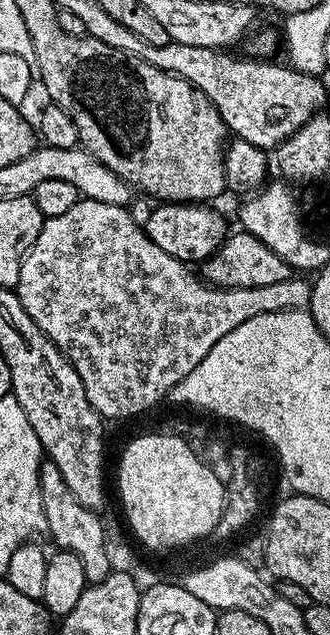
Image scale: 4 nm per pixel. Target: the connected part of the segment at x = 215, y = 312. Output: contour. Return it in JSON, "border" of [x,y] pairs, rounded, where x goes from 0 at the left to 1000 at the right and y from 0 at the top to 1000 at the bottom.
{"border":[[[242,312],[218,331],[194,337],[142,340],[130,345],[127,361],[109,375],[100,387],[79,395],[79,405],[67,408],[61,419],[61,438],[48,455],[61,476],[73,488],[85,488],[85,501],[121,513],[167,545],[206,564],[206,570],[242,589],[242,602],[255,602],[255,620],[267,633],[291,644],[300,655],[333,661],[382,661],[391,655],[418,655],[427,649],[442,649],[452,643],[476,639],[488,630],[500,631],[515,622],[521,608],[545,602],[594,576],[606,576],[606,564],[691,526],[691,520],[715,520],[715,513],[752,507],[752,501],[776,501],[776,494],[836,494],[839,491],[909,491],[939,483],[939,457],[945,452],[936,439],[903,431],[882,431],[861,444],[836,444],[815,450],[764,450],[761,454],[667,454],[655,447],[627,447],[621,439],[597,427],[573,428],[567,417],[548,409],[521,406],[521,400],[497,400],[461,375],[448,375],[439,357],[427,351],[406,348],[406,340],[394,335],[391,326],[364,321],[330,321],[327,318],[291,318]]]}

